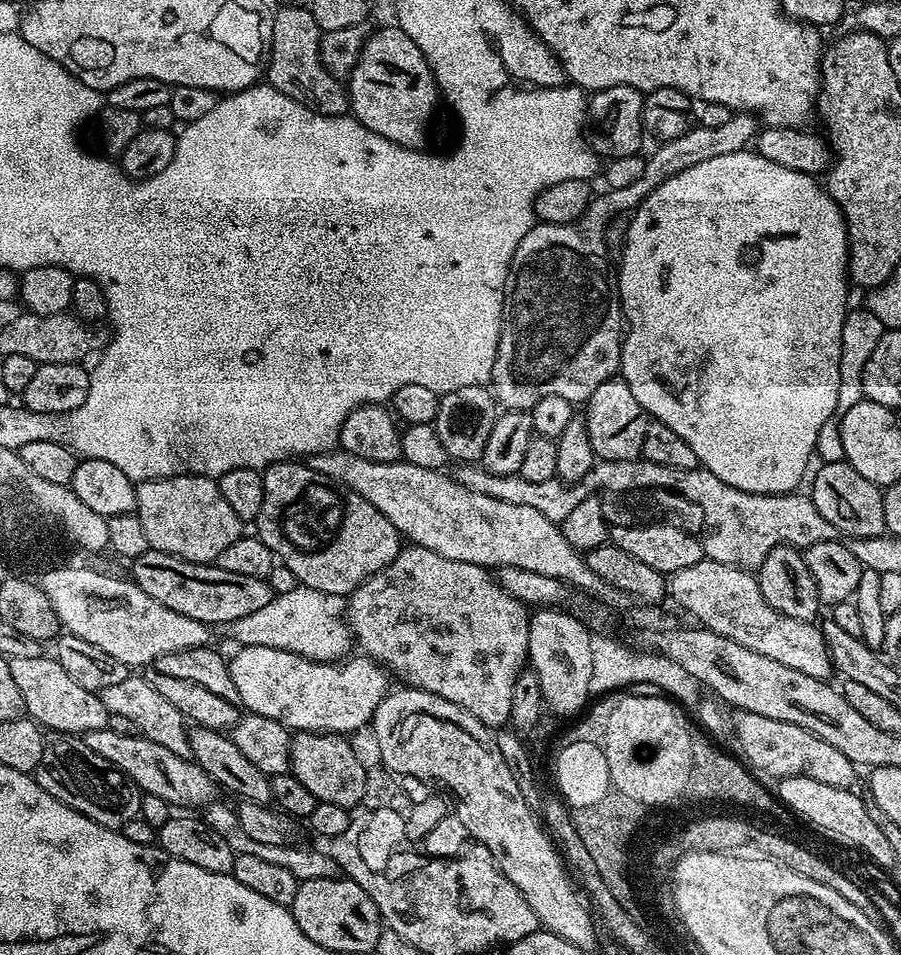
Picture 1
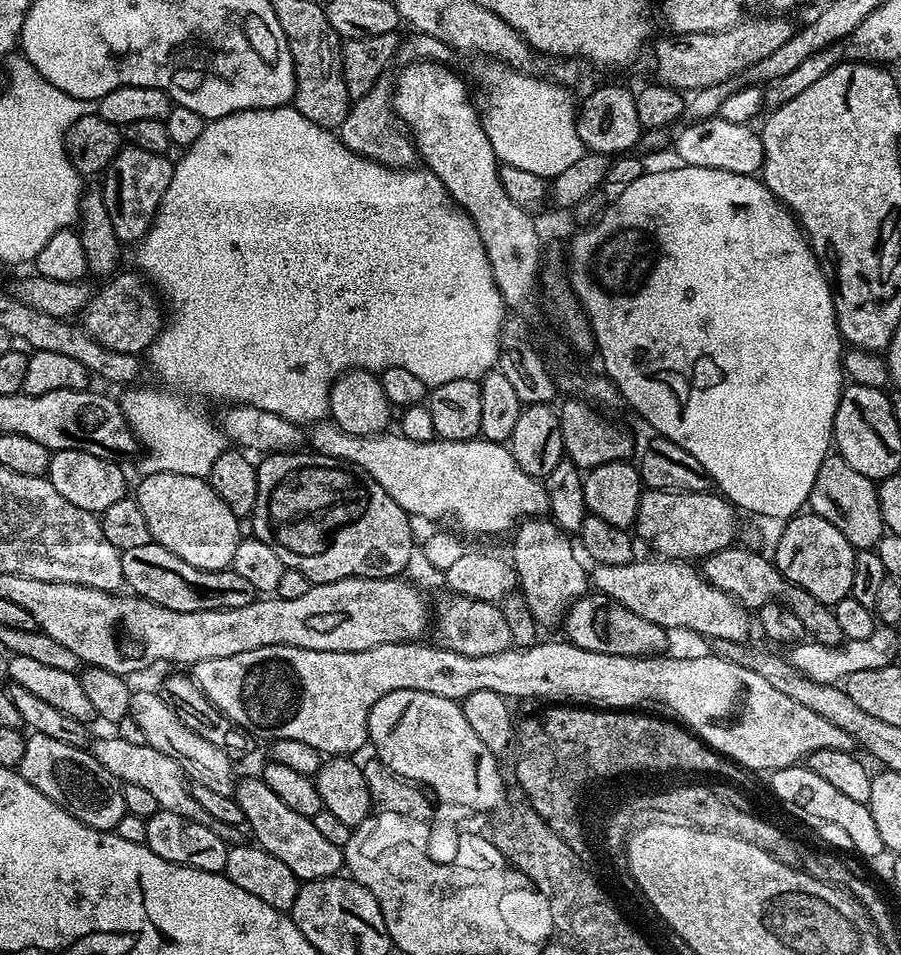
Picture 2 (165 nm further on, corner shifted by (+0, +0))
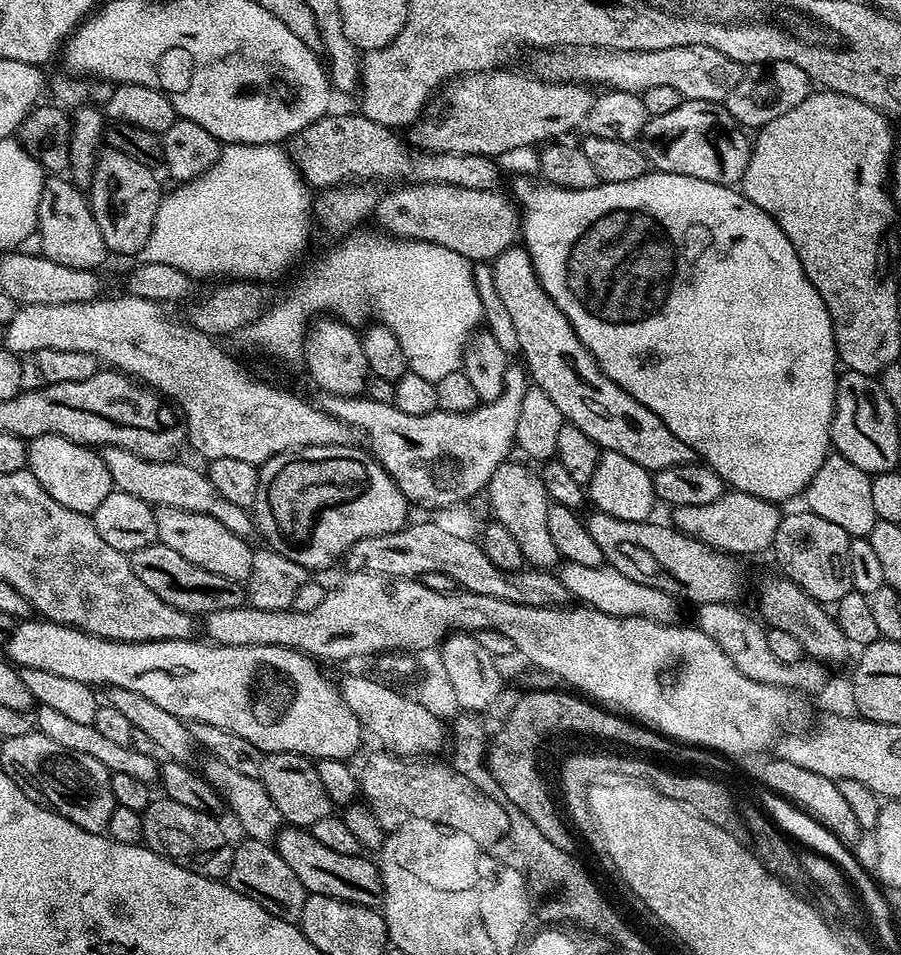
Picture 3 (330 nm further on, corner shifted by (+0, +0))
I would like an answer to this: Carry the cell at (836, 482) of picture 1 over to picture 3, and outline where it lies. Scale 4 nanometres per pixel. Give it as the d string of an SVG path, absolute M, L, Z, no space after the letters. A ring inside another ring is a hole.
M830 454L818 466L818 474L810 478L808 487L802 493L807 511L818 514L818 518L826 518L826 522L834 522L834 526L842 526L849 538L867 538L870 530L876 525L876 515L870 482L872 476L867 472L858 470L854 462L850 462L839 454Z

